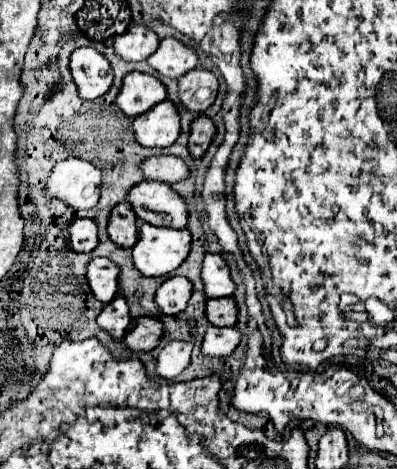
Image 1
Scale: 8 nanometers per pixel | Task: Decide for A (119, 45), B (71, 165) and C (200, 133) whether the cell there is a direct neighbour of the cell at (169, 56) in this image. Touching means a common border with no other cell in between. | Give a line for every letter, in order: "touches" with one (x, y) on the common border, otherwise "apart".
A: touches (154, 51)
B: apart
C: apart

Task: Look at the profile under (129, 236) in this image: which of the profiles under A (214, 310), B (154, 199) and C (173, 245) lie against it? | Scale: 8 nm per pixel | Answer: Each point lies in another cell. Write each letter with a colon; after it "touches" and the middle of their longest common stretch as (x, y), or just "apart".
A: apart
B: touches (132, 210)
C: touches (137, 235)

